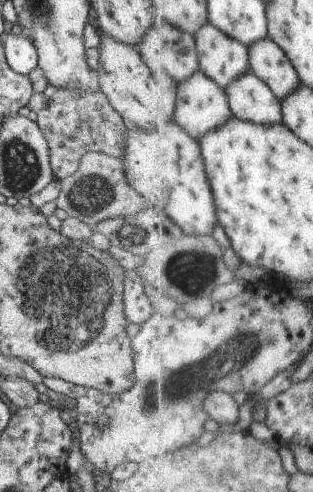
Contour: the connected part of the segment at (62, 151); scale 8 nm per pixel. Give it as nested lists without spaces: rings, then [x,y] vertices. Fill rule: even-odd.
[[[56,88],[48,98],[45,108],[35,113],[36,125],[41,130],[49,148],[49,164],[55,180],[63,180],[77,170],[79,160],[87,152],[102,152],[109,156],[123,156],[123,144],[127,125],[121,115],[113,110],[105,95],[99,90],[86,93],[80,99],[81,93]]]

